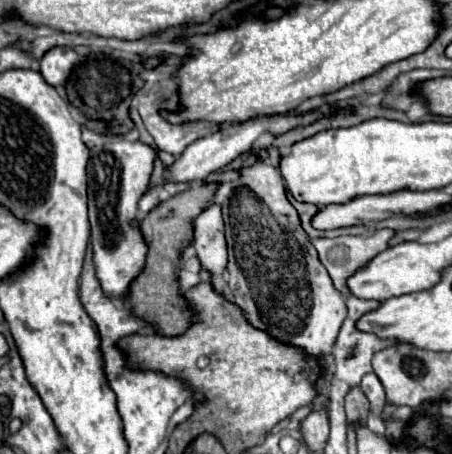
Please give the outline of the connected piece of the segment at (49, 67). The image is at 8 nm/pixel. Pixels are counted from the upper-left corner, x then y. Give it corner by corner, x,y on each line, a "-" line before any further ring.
54,47
40,61
40,73
52,87
64,87
72,67
78,63
78,55
72,47

